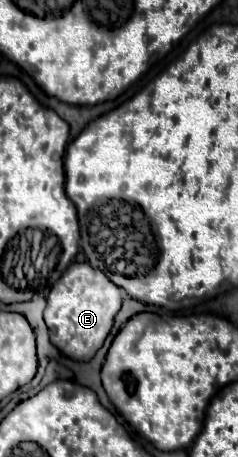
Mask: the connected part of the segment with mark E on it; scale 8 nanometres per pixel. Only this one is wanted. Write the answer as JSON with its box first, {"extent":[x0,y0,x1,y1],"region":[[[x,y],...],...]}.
{"extent":[44,263,122,361],"region":[[[72,263],[48,293],[44,321],[50,329],[52,345],[74,361],[90,361],[110,335],[122,299],[120,287],[116,287],[102,271],[96,271],[90,263]]]}

